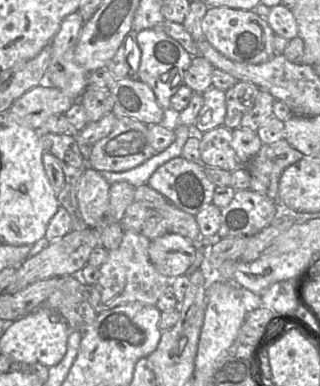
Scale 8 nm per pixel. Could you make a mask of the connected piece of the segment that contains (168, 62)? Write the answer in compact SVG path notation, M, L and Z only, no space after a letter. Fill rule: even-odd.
M143 29L137 32L136 41L141 50L137 78L151 87L159 105L166 112L166 119L169 119L170 114L173 114L170 99L184 84L184 74L193 56L179 42L159 29Z

